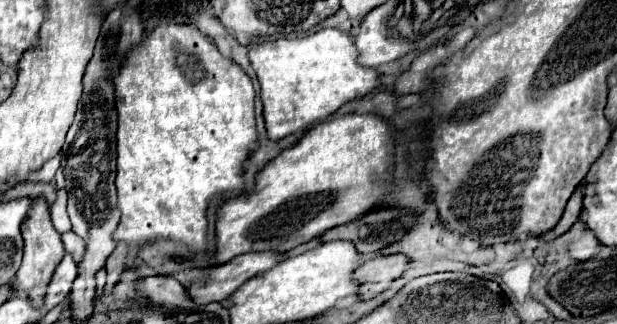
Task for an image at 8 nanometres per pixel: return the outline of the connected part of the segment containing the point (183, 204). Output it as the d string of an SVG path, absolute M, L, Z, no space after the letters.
M163 21L155 31L139 45L133 47L133 51L127 55L125 65L121 67L121 73L115 77L115 99L117 99L117 113L119 113L119 129L117 129L117 207L121 209L121 221L113 233L115 241L127 243L127 257L137 257L139 247L157 241L157 239L171 239L175 243L183 243L193 253L207 253L207 209L211 203L211 197L221 197L227 193L243 193L245 181L243 181L243 165L253 153L253 145L257 143L257 123L255 123L255 91L251 85L251 79L247 73L227 57L215 49L215 45L199 33L195 27L177 23L177 21Z

